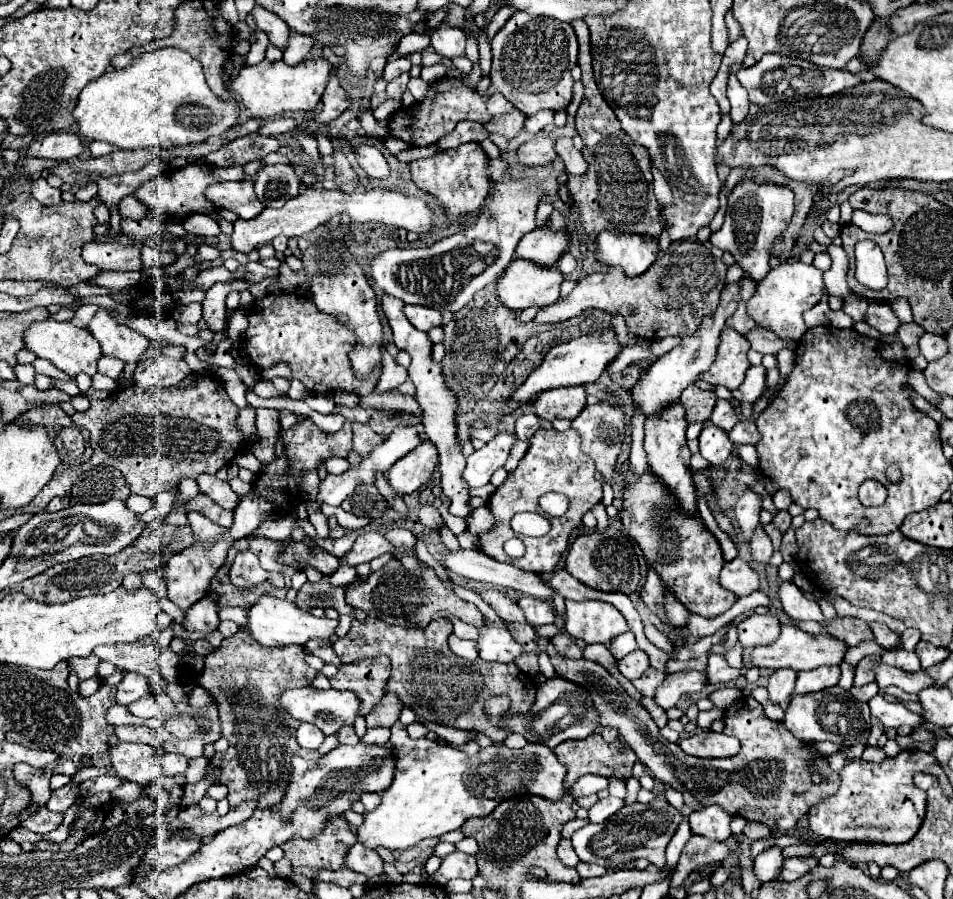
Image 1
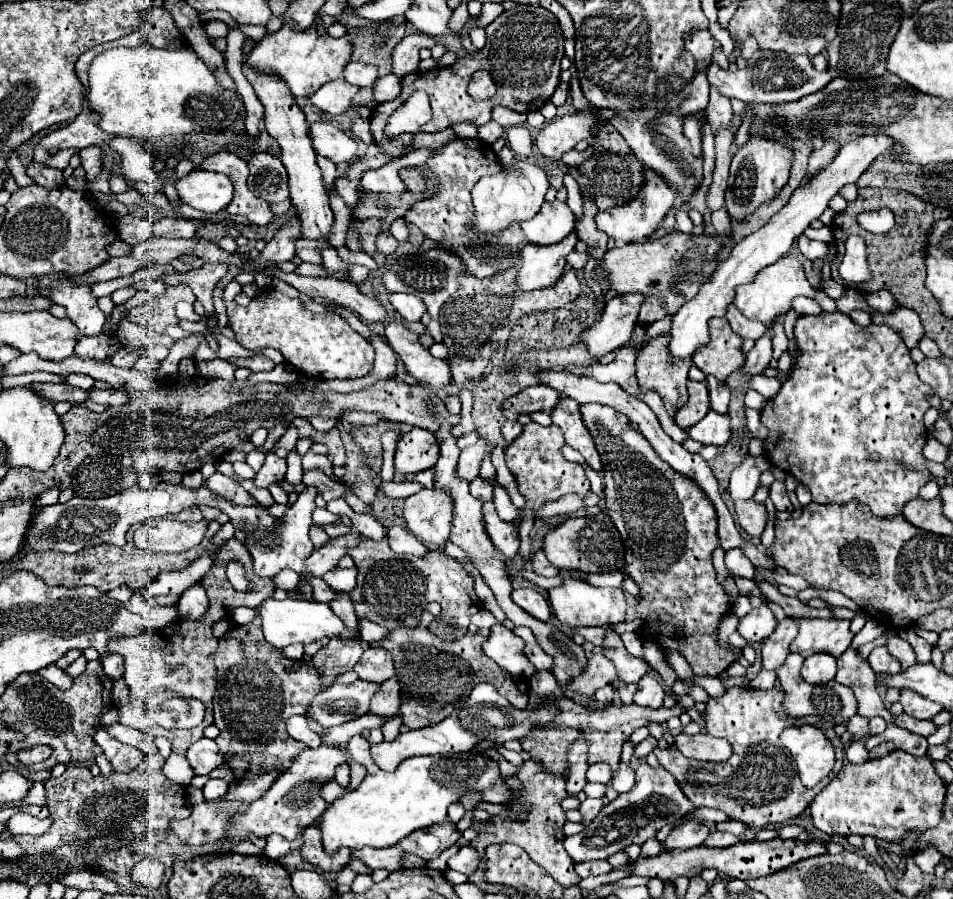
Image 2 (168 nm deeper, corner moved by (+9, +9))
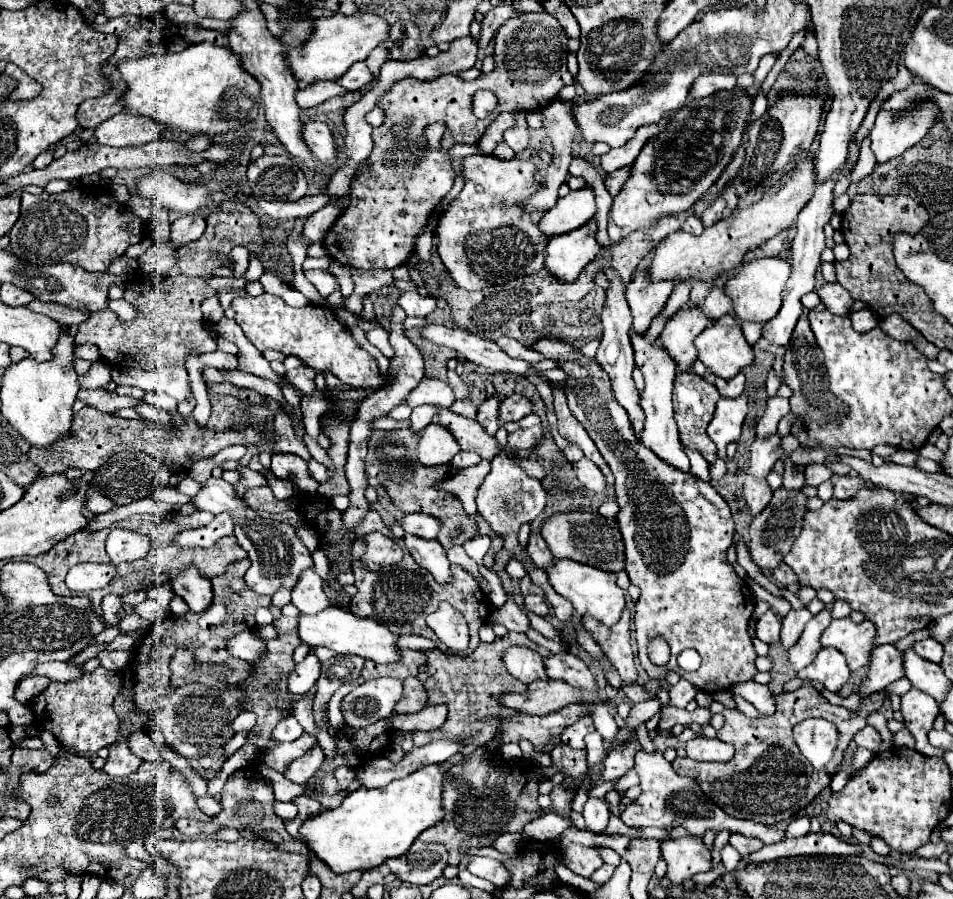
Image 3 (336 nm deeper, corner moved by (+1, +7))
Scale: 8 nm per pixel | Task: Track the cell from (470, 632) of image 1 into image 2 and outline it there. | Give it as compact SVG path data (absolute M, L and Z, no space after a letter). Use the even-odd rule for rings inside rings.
M479 612L479 614L475 614L473 618L471 618L471 622L477 626L477 628L491 628L491 624L497 624L497 620L495 620L495 616L491 614L491 612Z

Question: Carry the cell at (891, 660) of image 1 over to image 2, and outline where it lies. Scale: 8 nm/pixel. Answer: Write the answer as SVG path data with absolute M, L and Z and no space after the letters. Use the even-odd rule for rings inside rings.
M885 646L875 648L869 654L869 664L875 674L899 674L901 672L899 662L895 662L895 658L891 658L891 654L887 652Z

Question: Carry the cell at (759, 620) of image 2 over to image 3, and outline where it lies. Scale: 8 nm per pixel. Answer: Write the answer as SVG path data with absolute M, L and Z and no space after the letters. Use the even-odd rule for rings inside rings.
M769 610L765 612L759 620L757 620L757 638L767 642L767 644L775 644L779 642L779 632L781 632L781 620Z

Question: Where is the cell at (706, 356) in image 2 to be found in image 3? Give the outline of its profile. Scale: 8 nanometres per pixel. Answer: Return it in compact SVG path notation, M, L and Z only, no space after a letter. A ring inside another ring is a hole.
M723 316L707 326L695 346L705 368L719 378L733 378L753 362L753 348L743 338L741 326L733 316Z

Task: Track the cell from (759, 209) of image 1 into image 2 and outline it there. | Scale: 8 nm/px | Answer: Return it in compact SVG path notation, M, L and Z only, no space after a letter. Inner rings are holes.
M751 134L749 140L737 150L737 154L731 160L729 182L725 192L725 208L729 216L743 220L751 216L761 204L769 202L787 182L791 162L793 162L793 150L787 148L783 142L765 140L761 136Z

